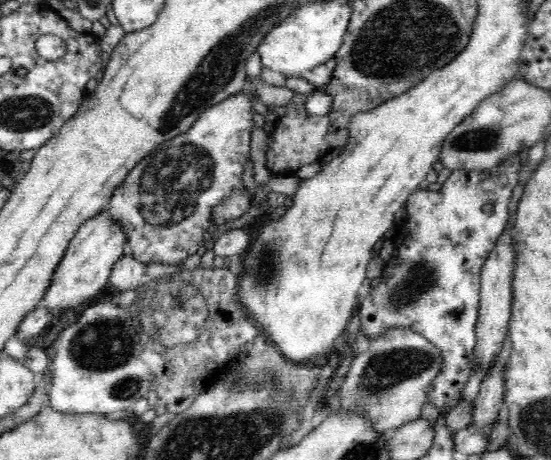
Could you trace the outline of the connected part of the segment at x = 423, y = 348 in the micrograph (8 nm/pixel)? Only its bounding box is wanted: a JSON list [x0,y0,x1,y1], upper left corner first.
[341,328,443,434]

